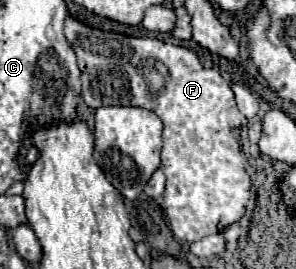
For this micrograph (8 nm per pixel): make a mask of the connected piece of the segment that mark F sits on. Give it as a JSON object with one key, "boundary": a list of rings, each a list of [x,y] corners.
{"boundary":[[[66,18],[64,34],[76,52],[78,68],[82,70],[82,98],[90,108],[100,106],[138,106],[152,110],[164,124],[162,132],[162,162],[160,168],[166,174],[164,214],[170,220],[170,228],[178,242],[196,242],[210,234],[224,232],[230,224],[244,216],[246,202],[250,198],[250,178],[244,170],[240,144],[234,130],[246,124],[246,118],[238,112],[234,92],[218,70],[204,68],[198,56],[182,46],[166,44],[156,38],[132,38],[114,32],[102,32],[84,26],[74,18]]]}

